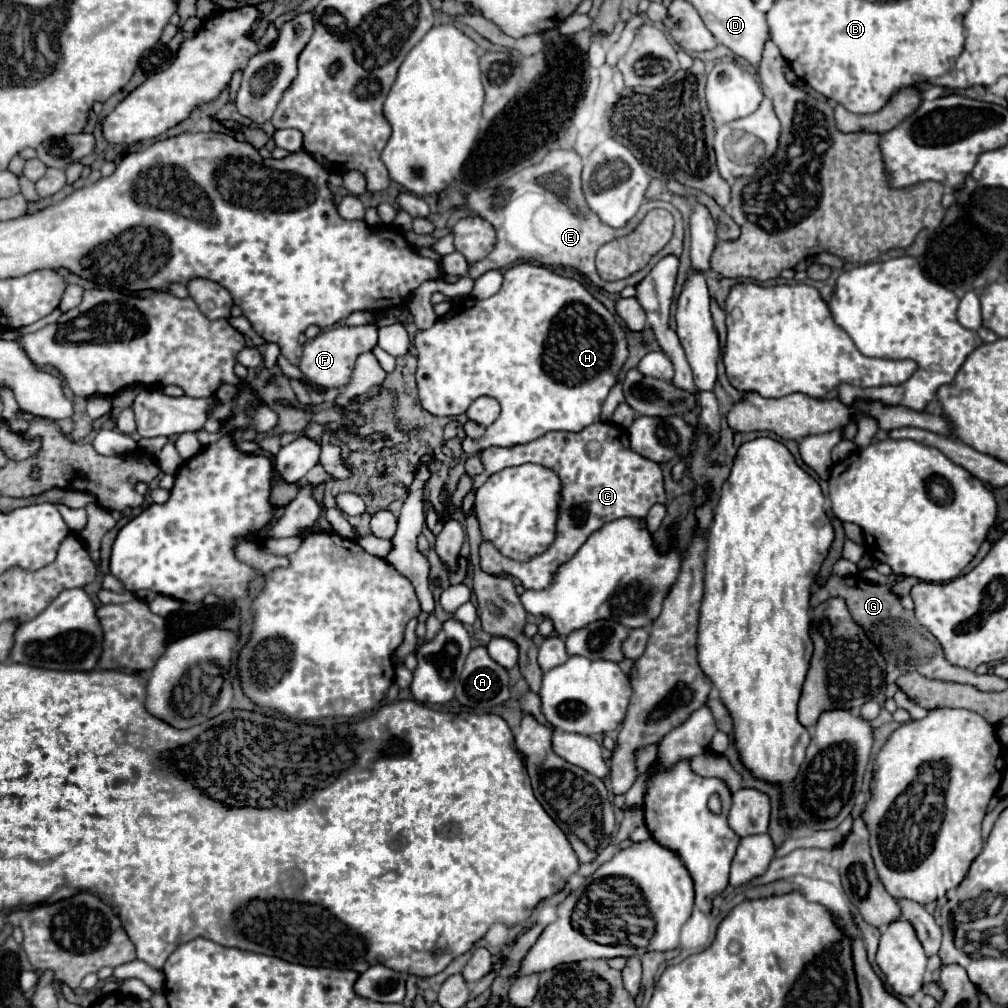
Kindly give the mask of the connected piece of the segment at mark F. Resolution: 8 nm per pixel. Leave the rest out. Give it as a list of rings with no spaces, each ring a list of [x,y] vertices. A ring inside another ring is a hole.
[[[362,324],[362,326],[334,326],[332,330],[326,330],[318,334],[314,340],[306,342],[304,354],[300,360],[300,372],[304,378],[316,386],[322,388],[340,388],[344,386],[354,370],[354,362],[362,352],[374,350],[378,338],[376,324]]]

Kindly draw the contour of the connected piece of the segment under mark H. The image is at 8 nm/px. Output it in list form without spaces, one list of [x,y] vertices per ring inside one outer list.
[[[528,262],[516,264],[512,268],[508,268],[504,272],[504,282],[498,294],[486,298],[486,300],[476,300],[476,298],[456,298],[448,310],[448,314],[444,314],[442,318],[436,320],[434,326],[430,326],[428,330],[418,330],[414,344],[418,348],[418,370],[416,370],[416,382],[418,382],[418,394],[420,394],[420,402],[422,408],[428,410],[430,414],[436,416],[458,416],[462,412],[468,410],[468,406],[480,398],[480,396],[492,396],[500,402],[502,412],[500,416],[486,428],[486,432],[476,438],[476,440],[468,440],[462,442],[462,450],[466,454],[478,454],[486,448],[492,446],[502,446],[502,448],[512,448],[516,444],[528,444],[540,436],[544,436],[546,432],[552,430],[568,430],[568,432],[580,432],[586,426],[594,424],[600,420],[600,410],[602,404],[610,392],[610,388],[616,384],[616,376],[620,372],[620,368],[624,366],[626,358],[628,358],[628,348],[626,348],[626,334],[622,330],[622,326],[616,322],[616,318],[578,282],[572,278],[564,278],[554,274],[552,270],[544,268],[544,266],[534,266]]]

